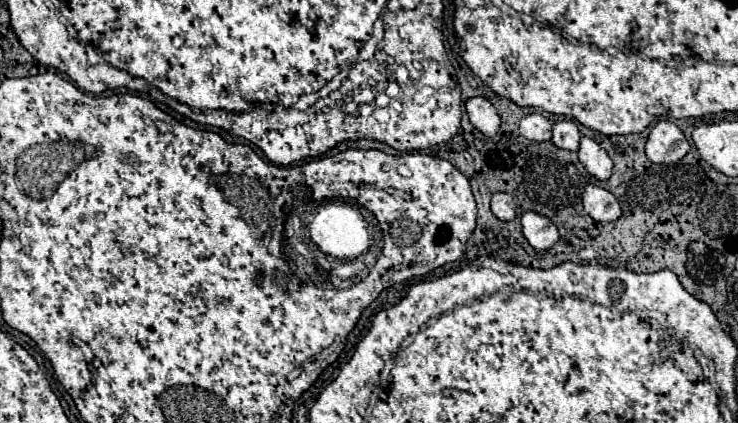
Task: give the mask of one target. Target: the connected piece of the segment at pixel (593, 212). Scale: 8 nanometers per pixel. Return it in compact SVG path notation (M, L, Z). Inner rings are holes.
M588 184L582 196L582 204L596 222L614 222L620 218L620 206L616 198L602 186Z

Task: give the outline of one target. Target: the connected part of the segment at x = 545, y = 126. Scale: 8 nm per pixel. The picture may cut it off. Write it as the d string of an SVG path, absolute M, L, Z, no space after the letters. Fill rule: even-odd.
M534 112L528 114L520 120L520 132L534 142L544 142L552 138L552 122L548 118L544 118L542 114Z

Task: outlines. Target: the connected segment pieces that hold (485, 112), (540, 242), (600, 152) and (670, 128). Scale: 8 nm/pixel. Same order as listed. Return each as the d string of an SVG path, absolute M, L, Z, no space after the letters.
M476 96L476 98L468 98L466 100L466 112L470 122L486 136L494 136L500 128L500 116L496 112L496 108L484 98L484 96Z
M526 210L522 214L522 232L528 238L528 242L532 244L532 248L538 252L550 248L560 238L554 222L548 216L538 214L534 210Z
M584 136L580 142L580 150L578 150L580 162L584 164L584 168L596 176L598 180L608 180L612 174L612 160L608 156L608 152L592 138Z
M660 120L648 140L646 140L646 156L656 164L672 164L682 160L690 150L690 144L682 130L668 120Z

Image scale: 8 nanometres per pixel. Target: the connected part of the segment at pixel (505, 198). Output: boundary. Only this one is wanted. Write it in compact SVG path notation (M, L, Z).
M496 192L492 196L492 212L500 220L514 220L514 216L516 216L514 198L510 194L506 194L506 192Z

